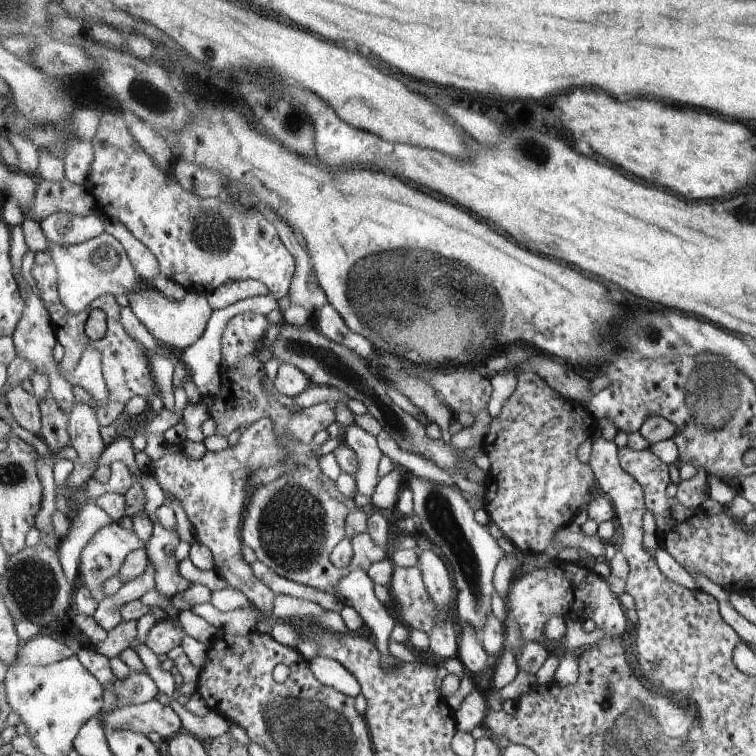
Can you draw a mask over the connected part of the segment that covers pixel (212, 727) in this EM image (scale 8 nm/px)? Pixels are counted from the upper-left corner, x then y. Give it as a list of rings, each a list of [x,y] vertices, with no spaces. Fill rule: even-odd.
[[[176,697],[171,698],[171,706],[179,715],[183,728],[200,740],[209,742],[223,736],[231,728],[231,722],[217,711],[211,710],[205,718],[201,718],[181,706]]]

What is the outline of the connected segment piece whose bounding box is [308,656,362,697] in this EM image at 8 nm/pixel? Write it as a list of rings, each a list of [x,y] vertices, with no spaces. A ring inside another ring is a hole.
[[[317,657],[308,660],[315,676],[328,687],[336,688],[352,697],[362,693],[362,686],[357,677],[349,672],[338,660],[331,657]]]

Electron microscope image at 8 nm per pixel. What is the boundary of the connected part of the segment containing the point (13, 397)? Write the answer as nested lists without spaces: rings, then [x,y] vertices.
[[[21,385],[9,389],[5,397],[7,398],[5,413],[8,418],[16,420],[23,428],[39,435],[42,431],[44,416],[38,398],[21,389]]]

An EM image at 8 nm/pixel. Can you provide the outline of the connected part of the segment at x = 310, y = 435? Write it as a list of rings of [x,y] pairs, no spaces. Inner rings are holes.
[[[321,402],[307,408],[294,408],[294,417],[290,423],[290,437],[306,443],[313,443],[314,436],[320,430],[327,430],[335,420],[337,414],[329,402]]]

